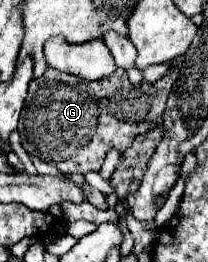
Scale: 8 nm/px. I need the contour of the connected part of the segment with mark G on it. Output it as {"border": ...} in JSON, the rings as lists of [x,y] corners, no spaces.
{"border":[[[50,67],[42,77],[30,81],[18,125],[22,147],[42,161],[54,161],[62,173],[98,171],[110,147],[126,151],[136,135],[162,125],[166,99],[176,77],[176,69],[170,69],[156,83],[132,85],[126,71],[118,69],[110,79],[96,83]]]}

